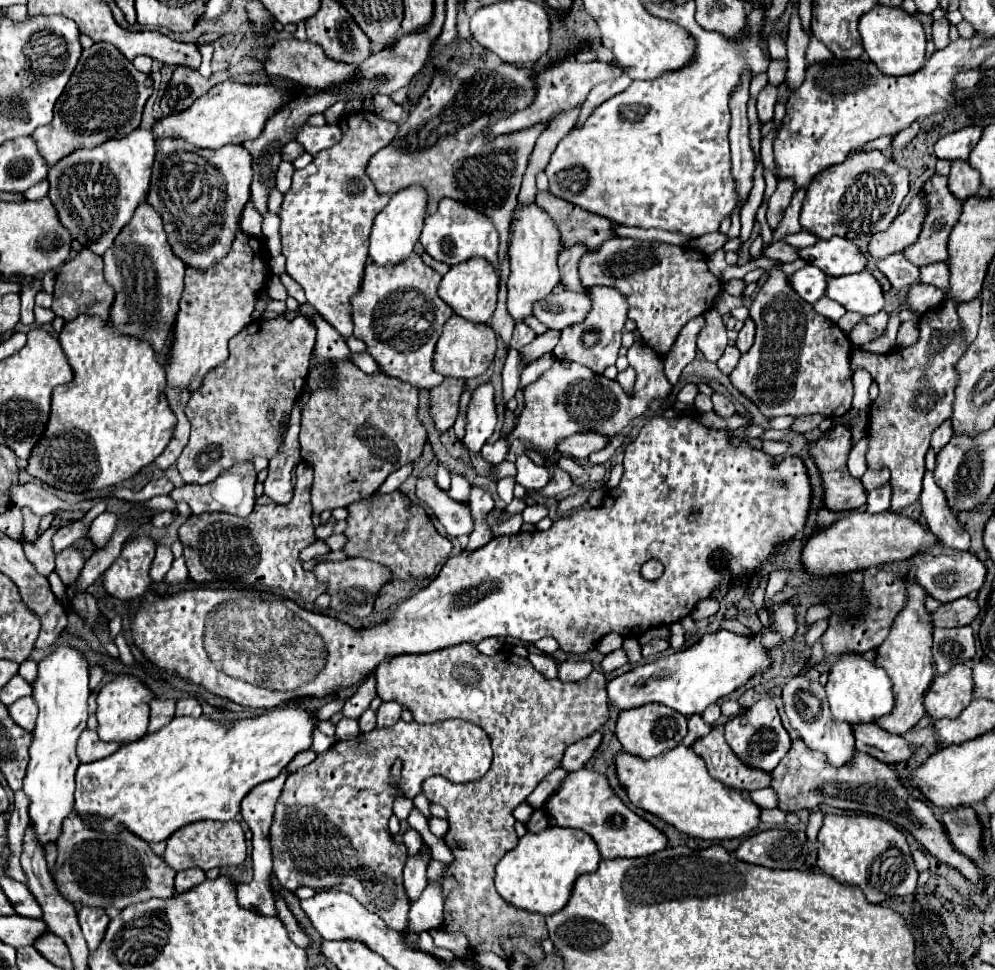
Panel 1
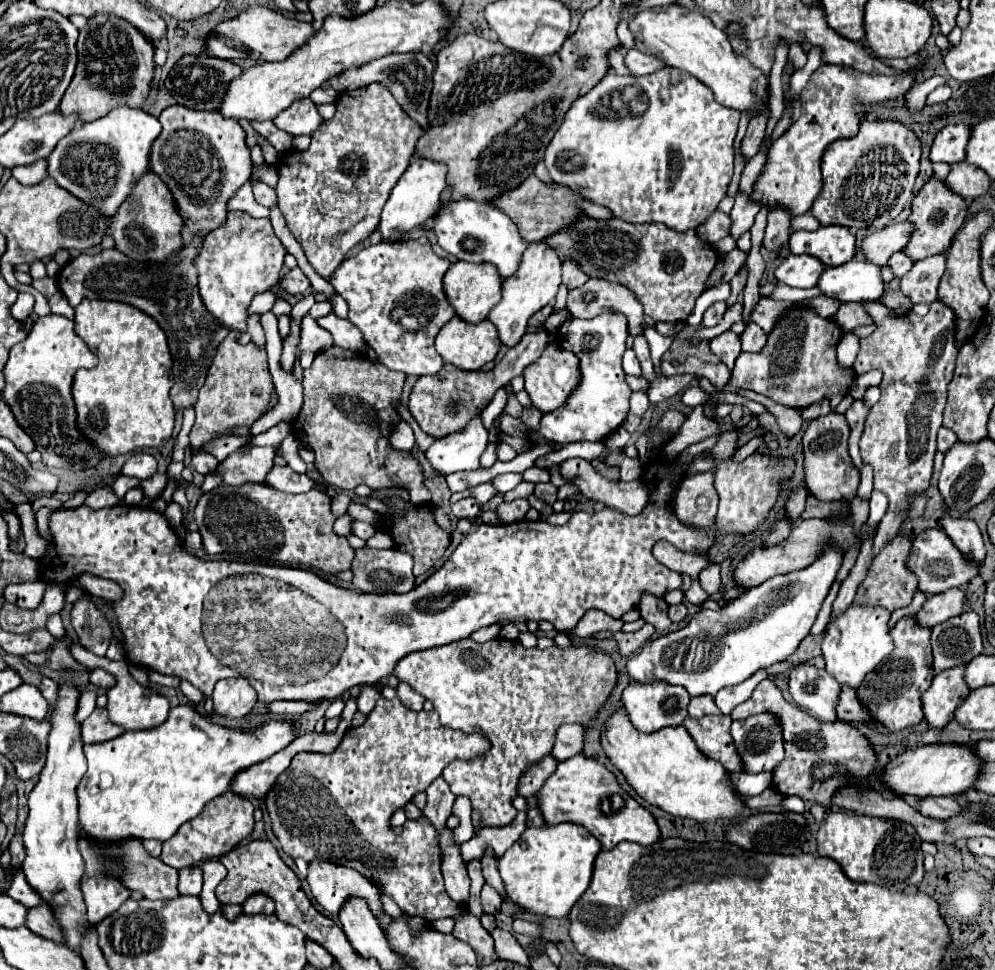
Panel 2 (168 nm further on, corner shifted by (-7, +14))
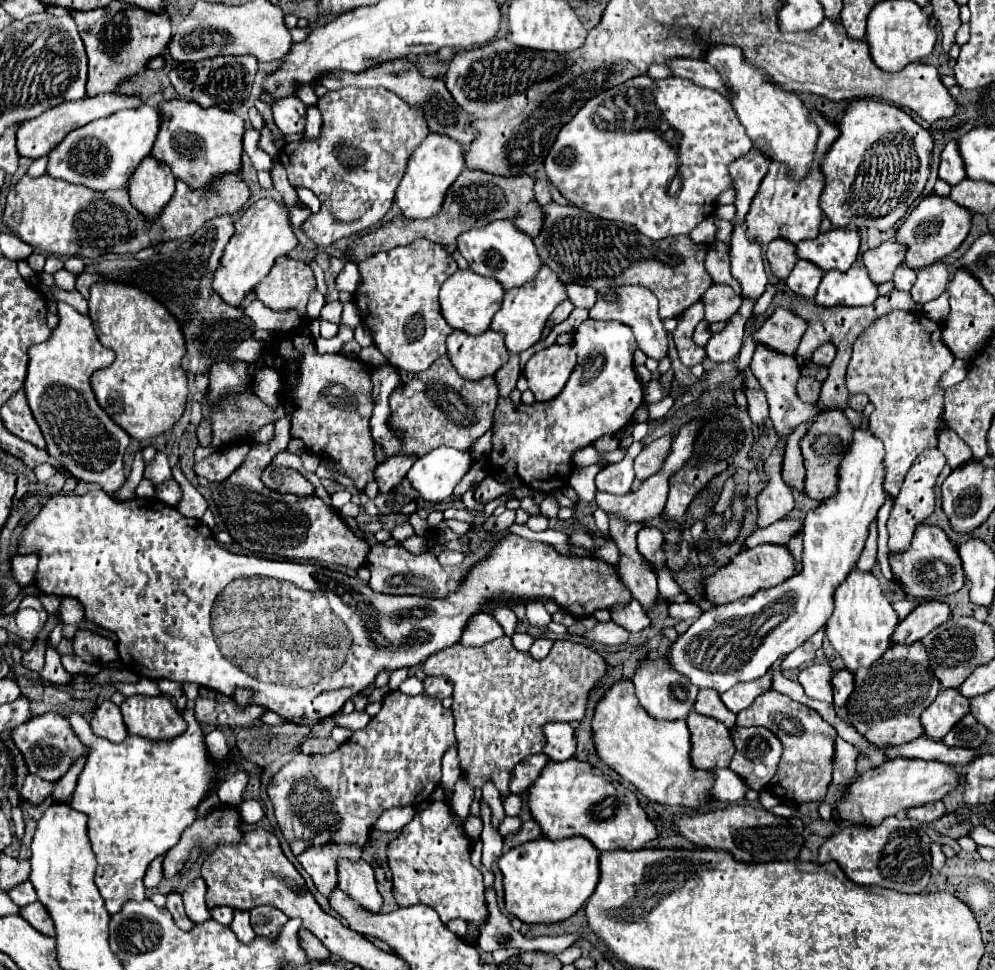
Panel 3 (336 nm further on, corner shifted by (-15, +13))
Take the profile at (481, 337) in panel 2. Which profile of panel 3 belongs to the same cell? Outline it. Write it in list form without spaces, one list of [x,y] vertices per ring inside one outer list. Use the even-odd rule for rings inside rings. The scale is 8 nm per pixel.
[[[455,330],[447,338],[447,356],[457,368],[457,374],[467,380],[493,376],[509,360],[503,334],[493,330],[479,336]]]

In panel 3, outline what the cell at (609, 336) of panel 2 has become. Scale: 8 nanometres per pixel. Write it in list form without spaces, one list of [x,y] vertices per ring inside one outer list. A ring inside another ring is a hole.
[[[585,320],[573,338],[577,350],[577,366],[567,386],[551,402],[515,404],[509,396],[497,398],[491,428],[489,470],[499,472],[509,460],[515,462],[517,476],[525,486],[551,494],[567,486],[575,468],[573,454],[597,438],[615,436],[633,422],[635,410],[643,404],[643,384],[633,370],[635,338],[621,322]]]

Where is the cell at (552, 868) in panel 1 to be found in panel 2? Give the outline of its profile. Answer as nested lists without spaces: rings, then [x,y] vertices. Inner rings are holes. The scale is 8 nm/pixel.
[[[575,823],[529,827],[499,859],[499,873],[505,883],[507,895],[515,903],[519,903],[523,909],[527,909],[529,913],[547,915],[547,917],[565,917],[569,913],[569,909],[575,905],[575,901],[589,887],[591,873],[593,873],[593,861],[599,851],[601,851],[599,841],[595,837],[591,837],[591,833],[587,833],[587,829],[583,829]]]

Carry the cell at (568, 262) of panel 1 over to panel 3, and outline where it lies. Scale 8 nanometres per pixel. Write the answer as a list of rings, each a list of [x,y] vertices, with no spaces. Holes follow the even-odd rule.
[[[569,284],[567,294],[569,294],[569,300],[575,304],[575,308],[591,308],[597,300],[597,290],[591,286]]]

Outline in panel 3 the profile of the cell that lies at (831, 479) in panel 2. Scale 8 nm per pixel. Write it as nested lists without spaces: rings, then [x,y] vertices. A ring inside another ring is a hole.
[[[825,410],[813,420],[807,434],[799,440],[799,448],[801,448],[803,460],[805,460],[805,470],[807,470],[805,494],[809,498],[825,500],[825,498],[831,498],[835,494],[837,484],[839,484],[839,476],[837,476],[839,462],[843,460],[843,456],[849,450],[851,434],[853,434],[853,426],[847,420],[847,416],[843,414],[843,410]]]

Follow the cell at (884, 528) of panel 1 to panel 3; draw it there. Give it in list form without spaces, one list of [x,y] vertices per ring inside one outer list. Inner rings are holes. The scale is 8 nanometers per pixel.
[[[761,544],[761,546],[755,546],[751,550],[741,550],[729,564],[721,566],[715,574],[707,576],[701,582],[701,592],[707,600],[715,602],[717,606],[719,604],[729,604],[729,602],[735,602],[737,598],[753,596],[761,588],[771,588],[771,586],[791,578],[793,572],[795,572],[793,556],[789,554],[789,550],[785,546]]]

